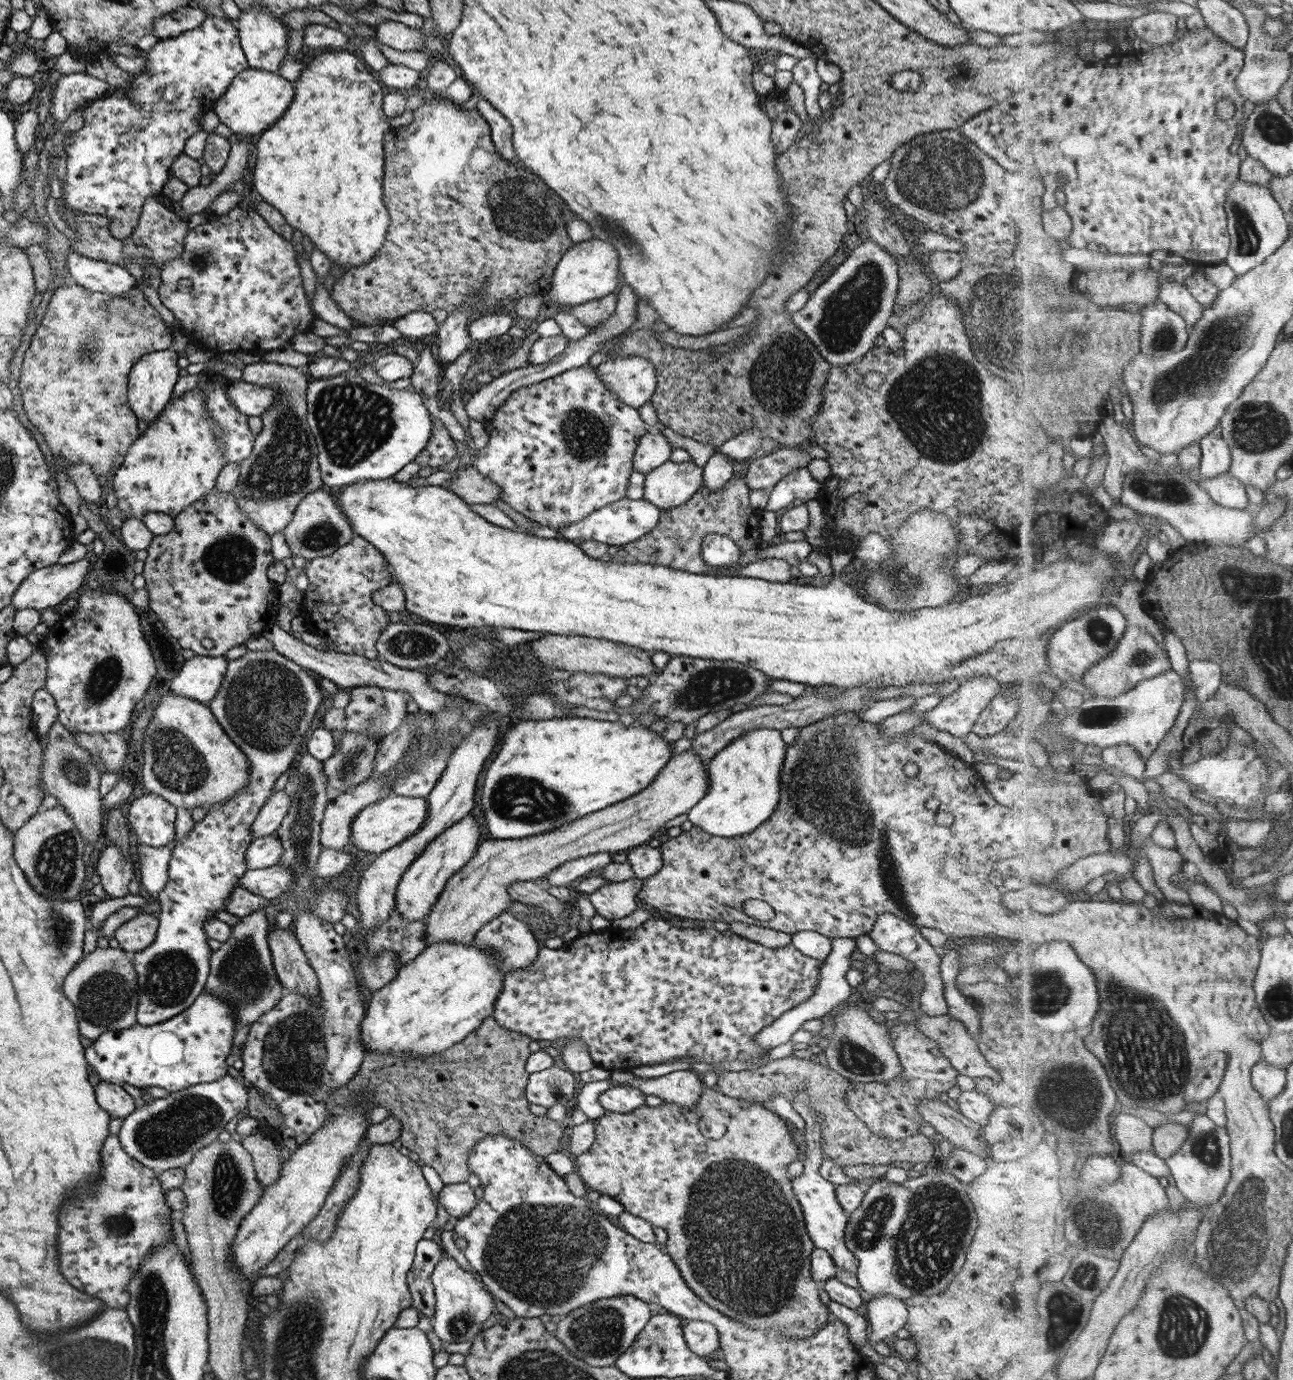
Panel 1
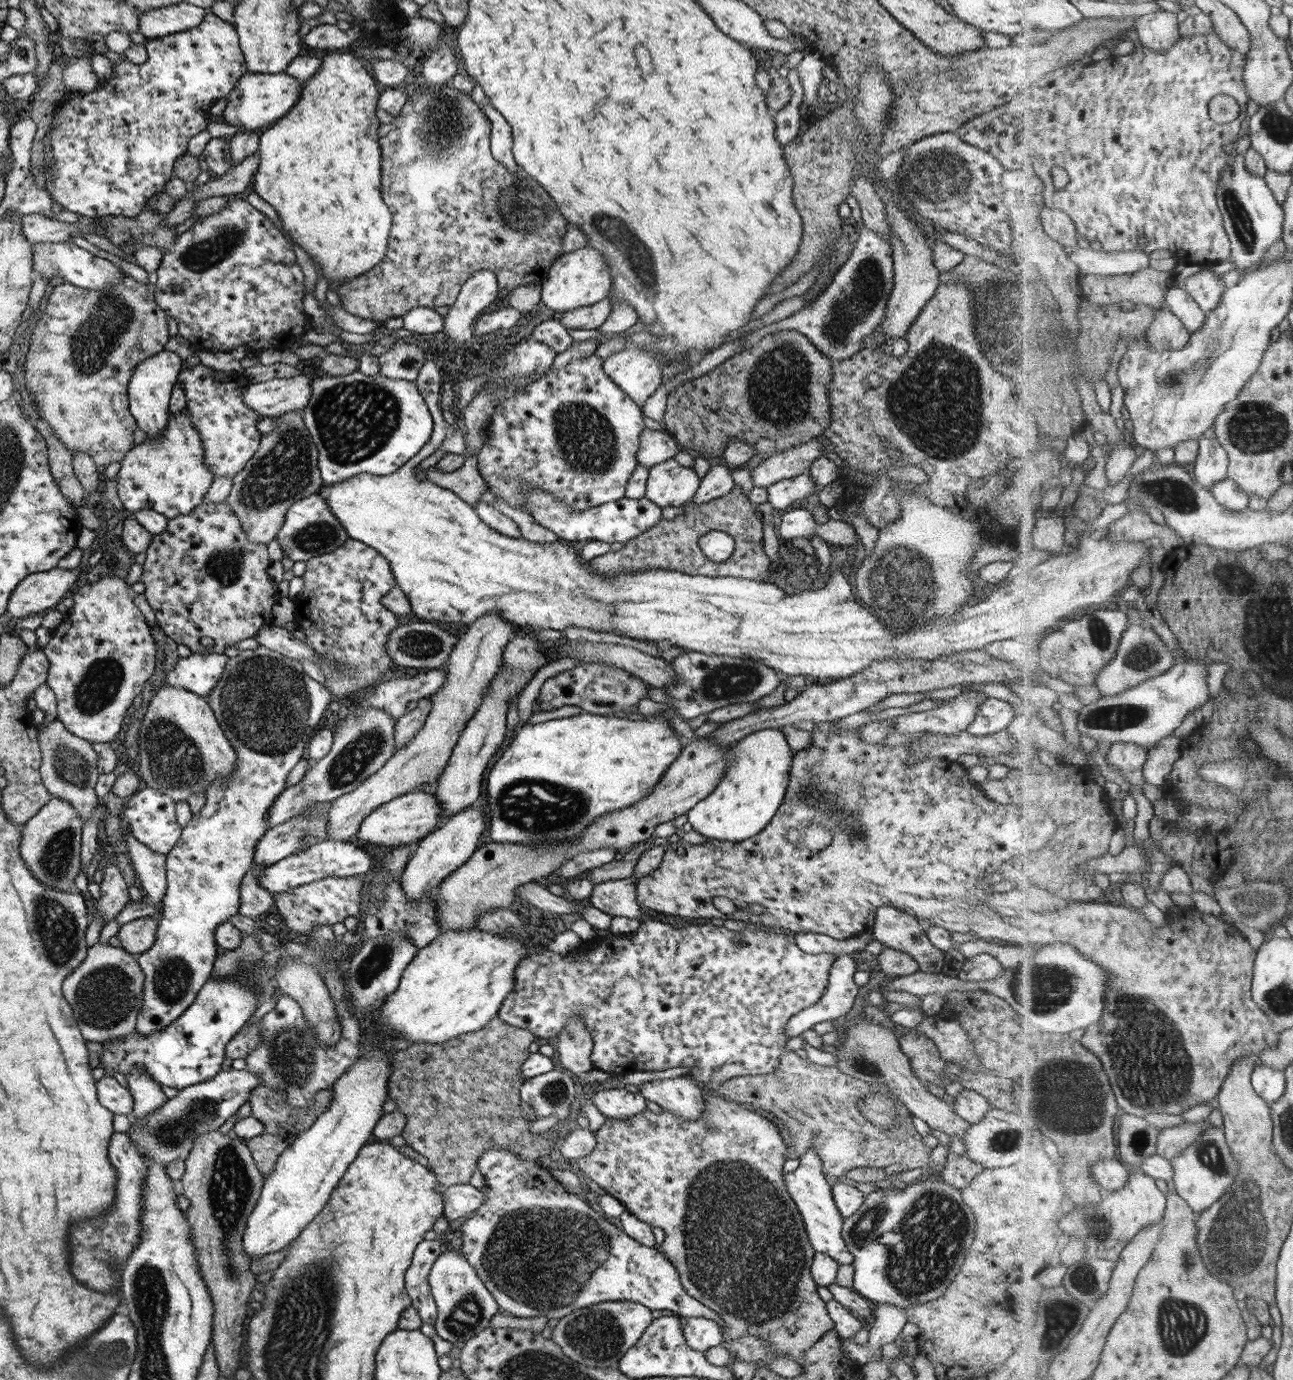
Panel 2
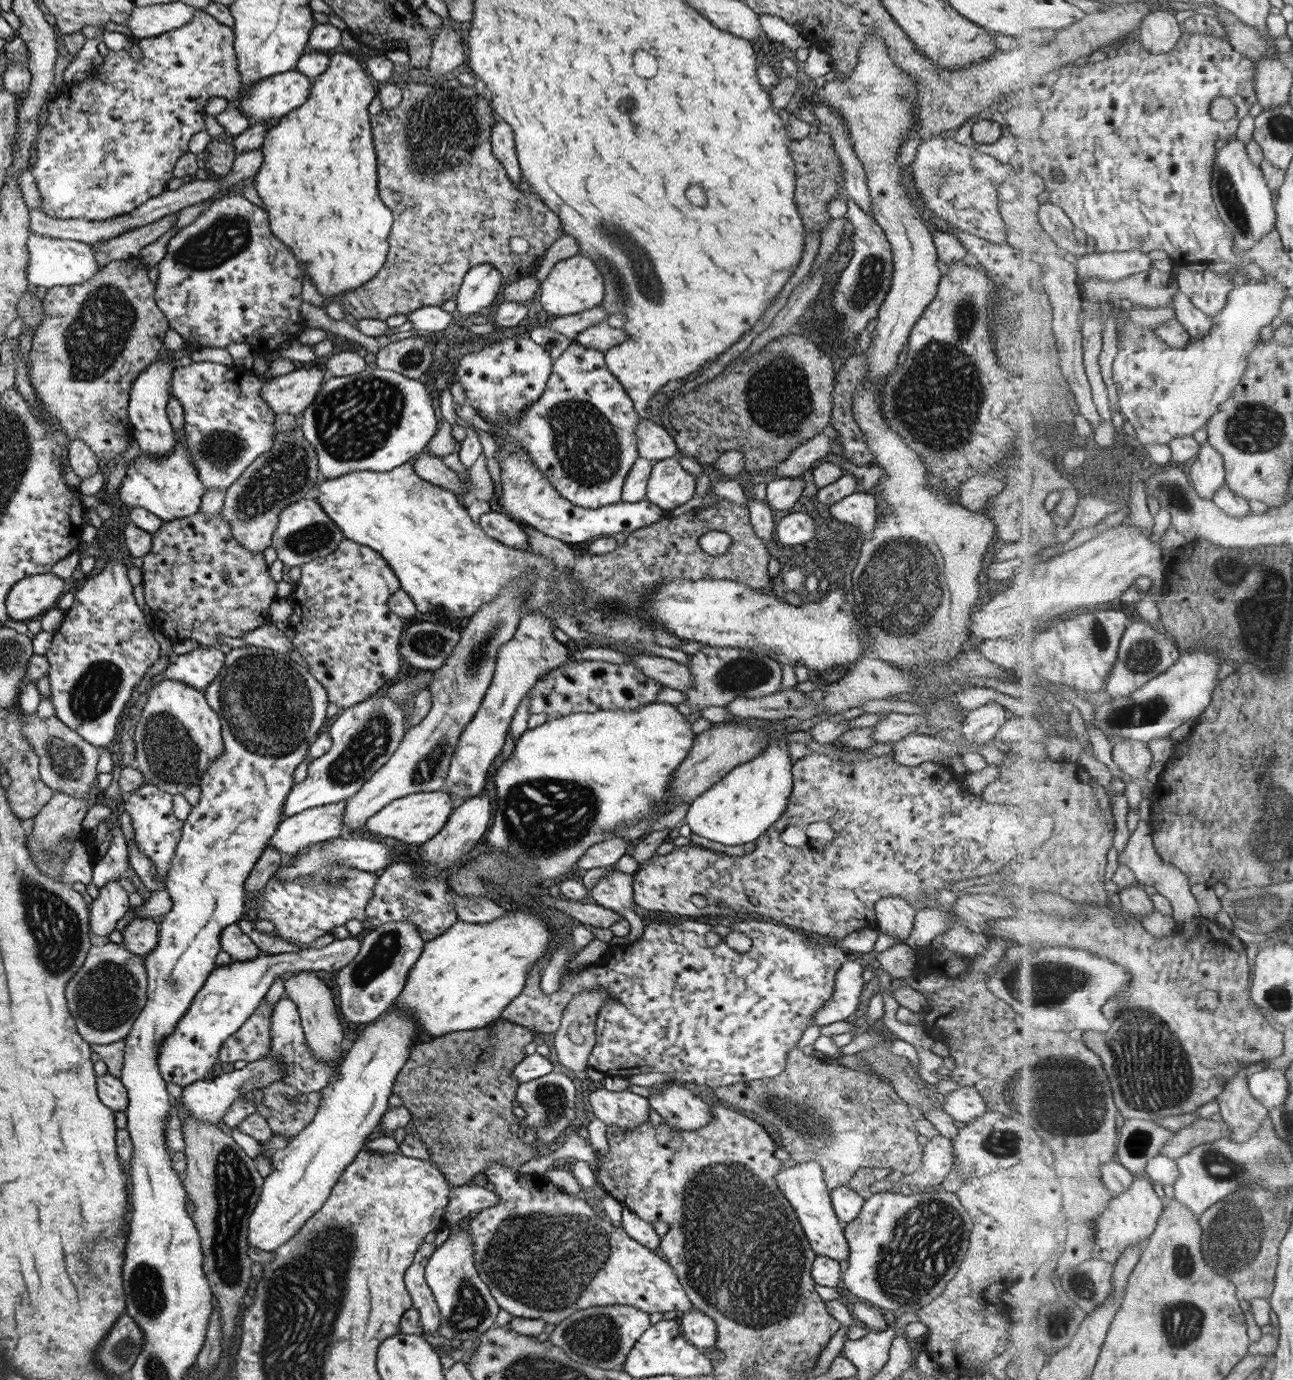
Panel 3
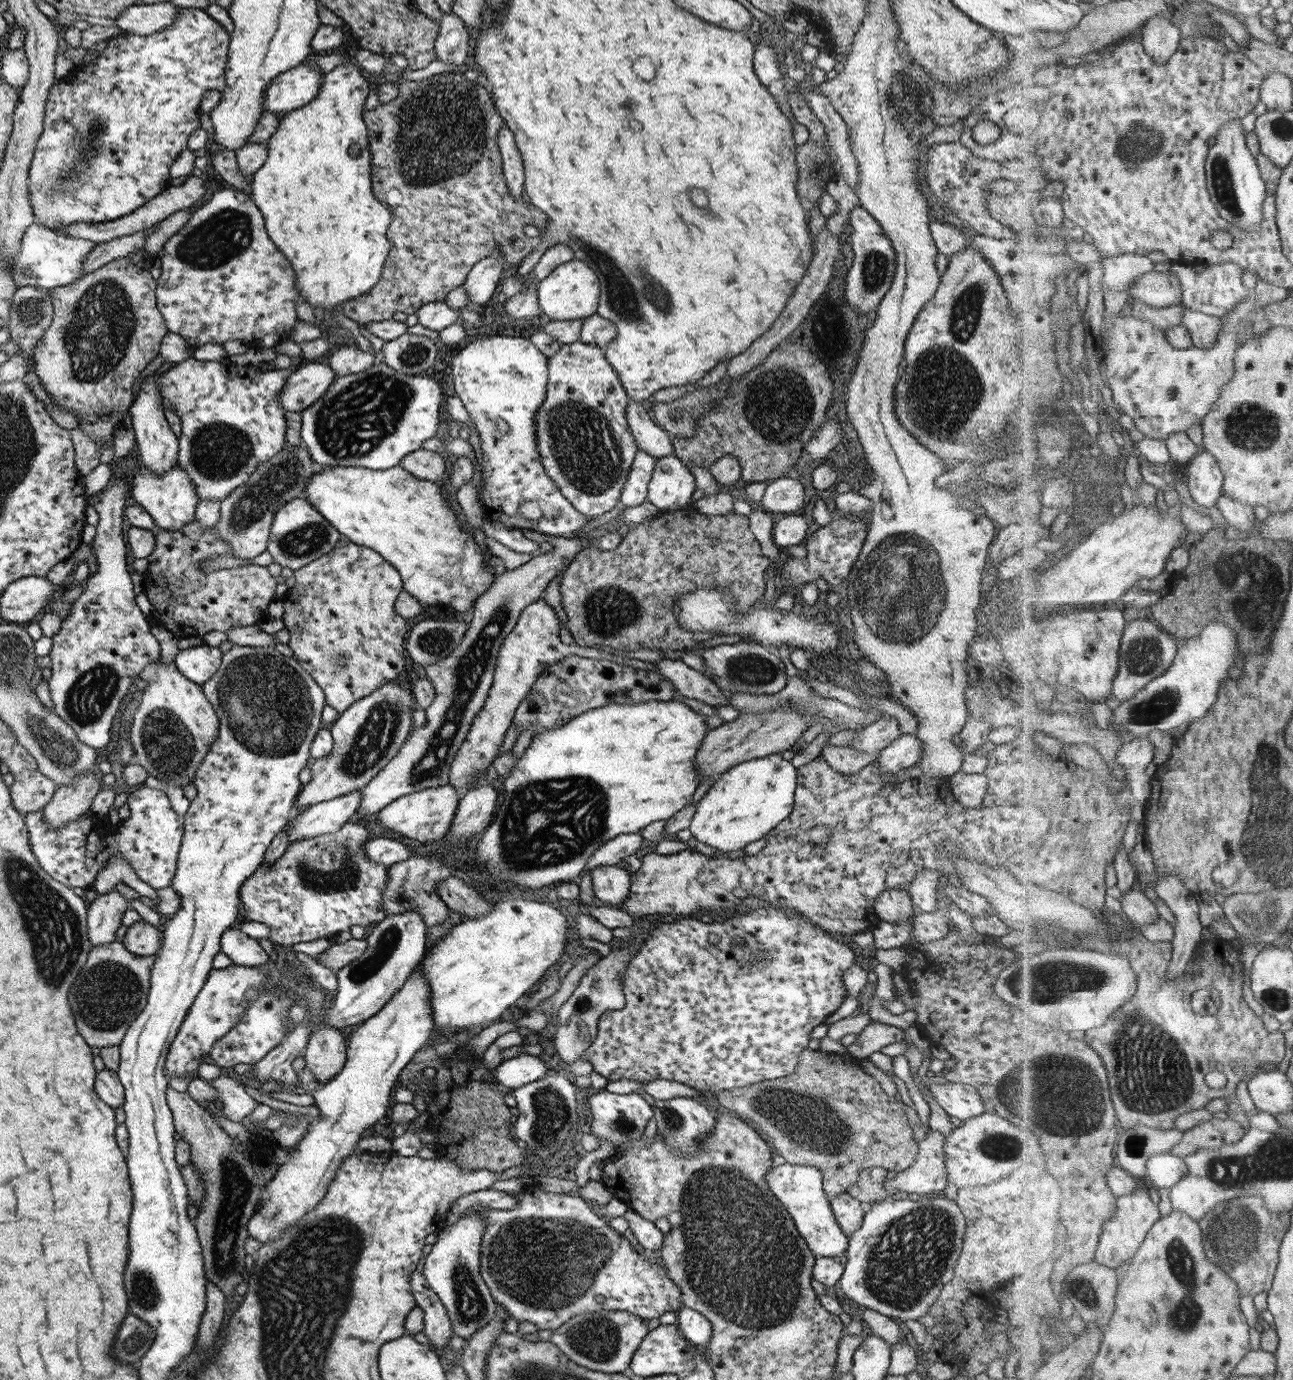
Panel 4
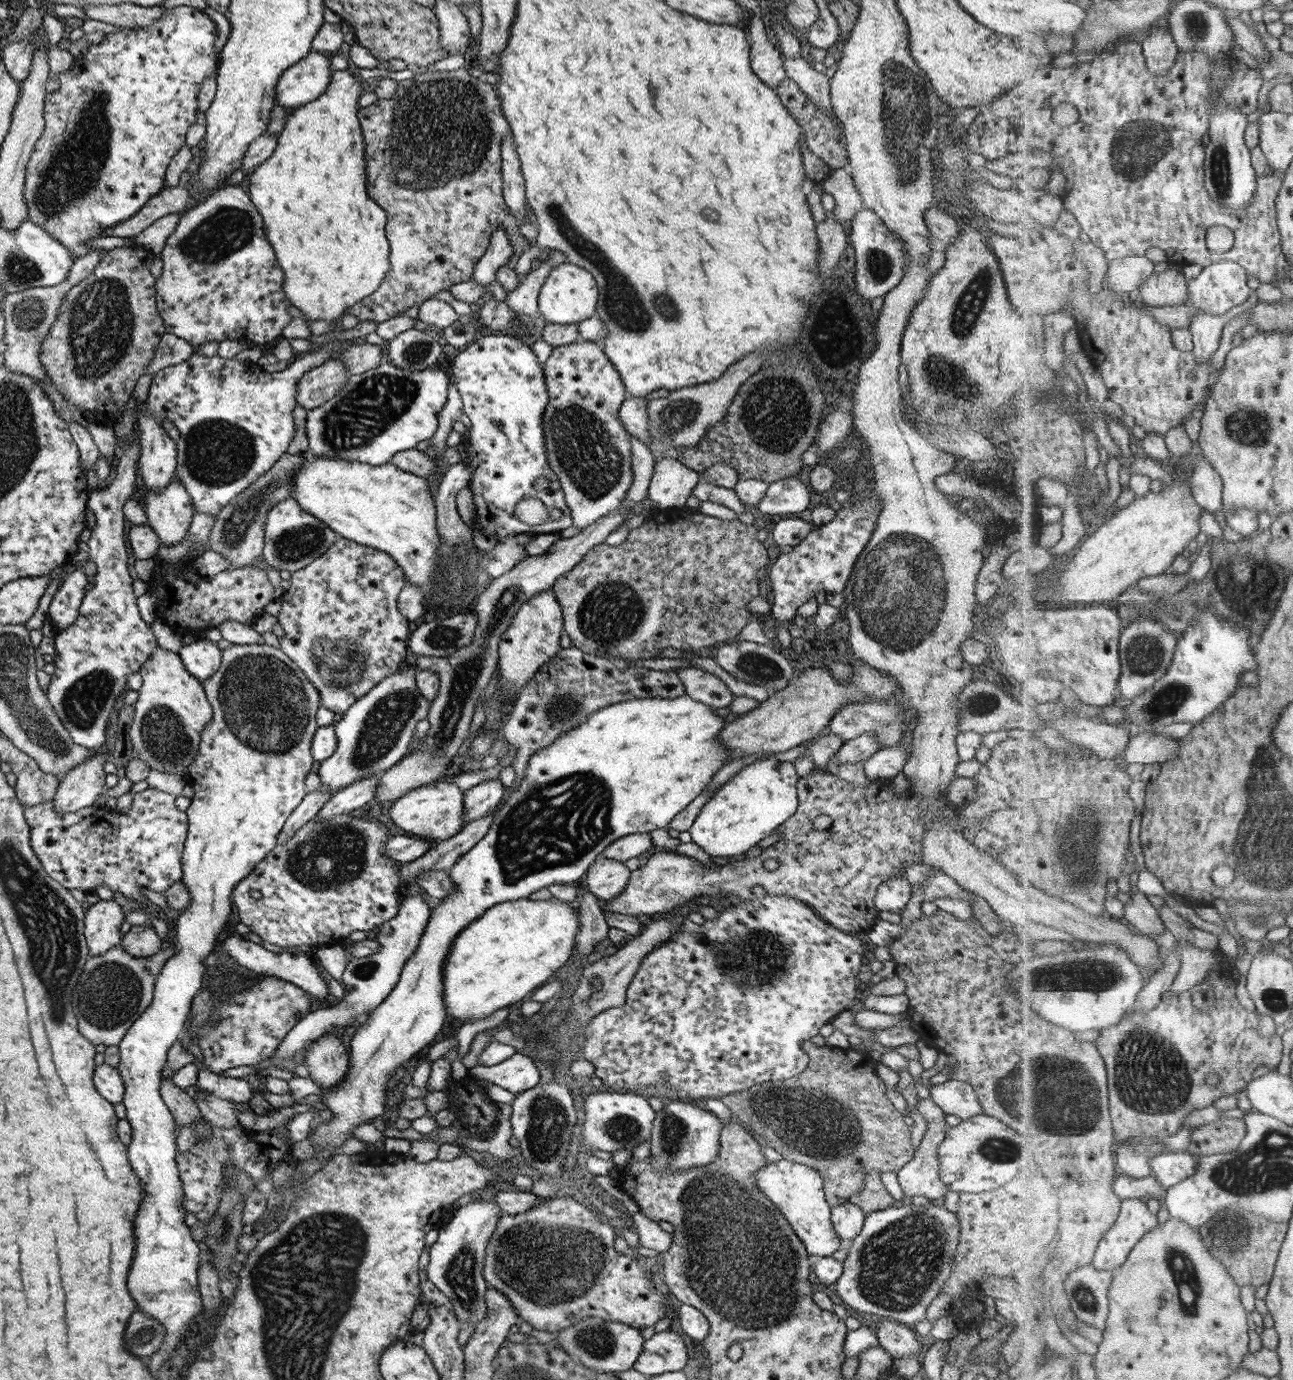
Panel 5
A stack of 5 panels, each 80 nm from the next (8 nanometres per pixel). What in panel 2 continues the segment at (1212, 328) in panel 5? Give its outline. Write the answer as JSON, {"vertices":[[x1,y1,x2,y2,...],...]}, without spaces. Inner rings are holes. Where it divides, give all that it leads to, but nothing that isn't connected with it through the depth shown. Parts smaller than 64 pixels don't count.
{"vertices":[[1183,285,1171,287,1166,292,1165,300,1165,306,1179,316,1192,333,1197,332,1204,325,1207,312]]}

